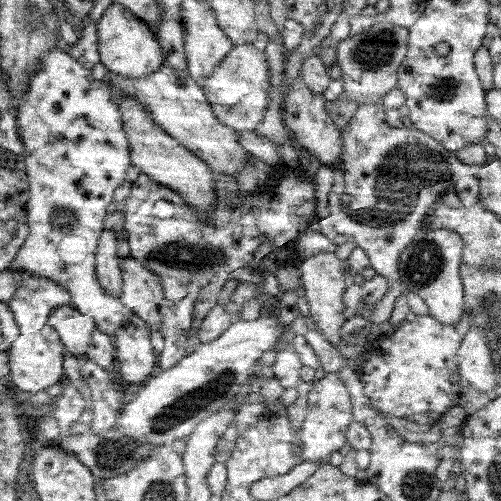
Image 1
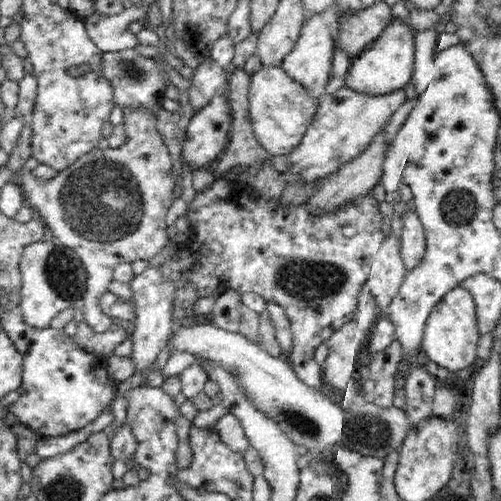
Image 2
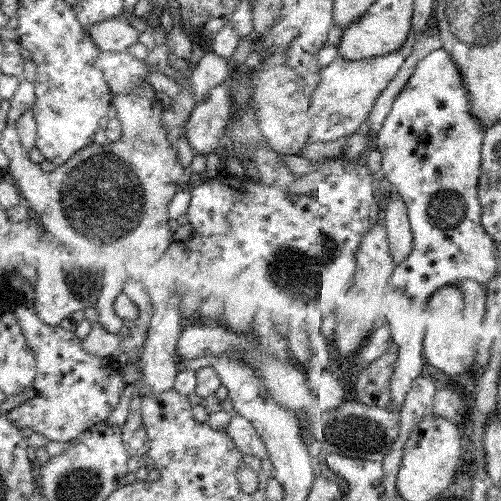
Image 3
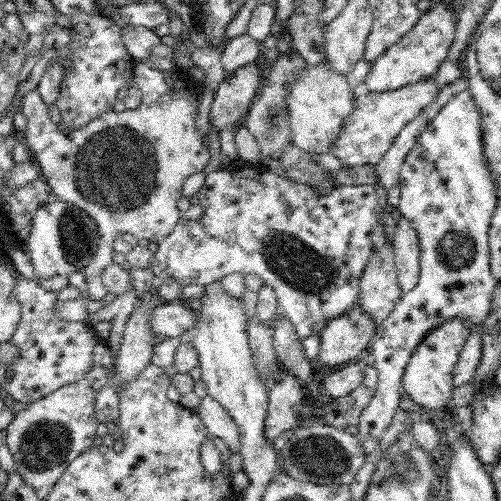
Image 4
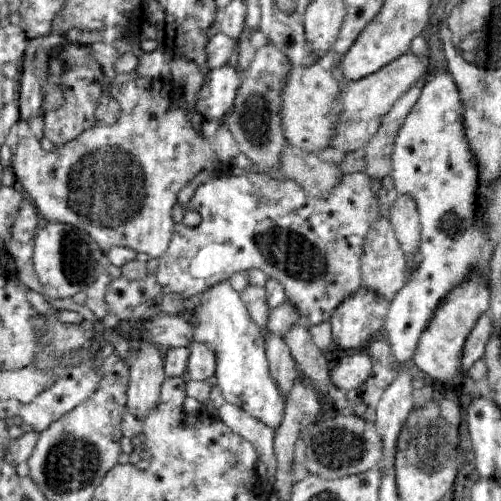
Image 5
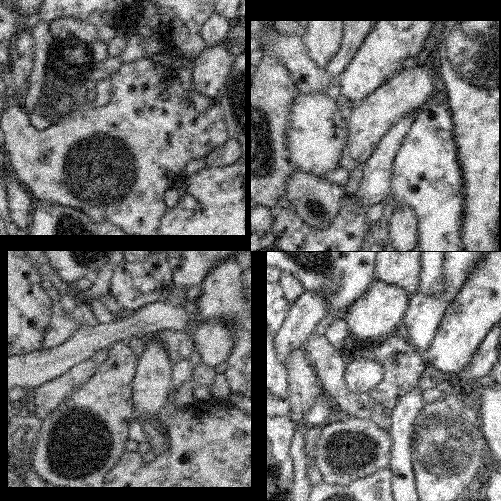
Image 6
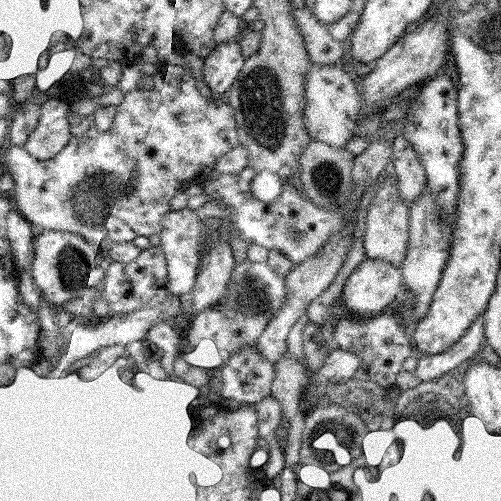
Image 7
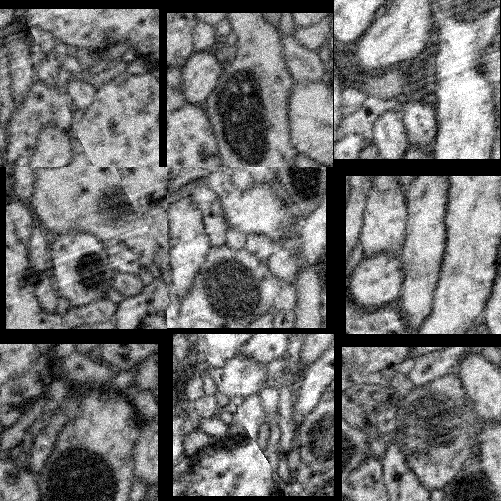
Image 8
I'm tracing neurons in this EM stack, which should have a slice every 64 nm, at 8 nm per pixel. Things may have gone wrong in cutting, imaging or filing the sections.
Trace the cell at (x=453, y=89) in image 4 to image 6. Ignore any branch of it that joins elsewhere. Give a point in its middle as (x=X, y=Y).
(x=377, y=185)

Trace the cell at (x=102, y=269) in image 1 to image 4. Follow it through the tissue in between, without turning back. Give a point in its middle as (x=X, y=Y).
(x=406, y=248)

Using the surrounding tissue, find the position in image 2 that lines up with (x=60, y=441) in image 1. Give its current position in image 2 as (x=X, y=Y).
(x=428, y=420)

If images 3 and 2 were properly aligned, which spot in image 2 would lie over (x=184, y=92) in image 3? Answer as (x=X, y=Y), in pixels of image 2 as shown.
(x=184, y=95)

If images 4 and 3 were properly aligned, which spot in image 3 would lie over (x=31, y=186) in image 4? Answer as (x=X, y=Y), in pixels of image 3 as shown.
(x=20, y=227)

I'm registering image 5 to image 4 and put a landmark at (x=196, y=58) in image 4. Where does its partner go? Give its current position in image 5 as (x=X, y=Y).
(x=173, y=66)

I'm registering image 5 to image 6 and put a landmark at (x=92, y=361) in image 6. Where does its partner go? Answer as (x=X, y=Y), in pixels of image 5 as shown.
(x=84, y=376)

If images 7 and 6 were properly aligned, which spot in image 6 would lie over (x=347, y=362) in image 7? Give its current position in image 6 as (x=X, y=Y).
(x=358, y=378)

